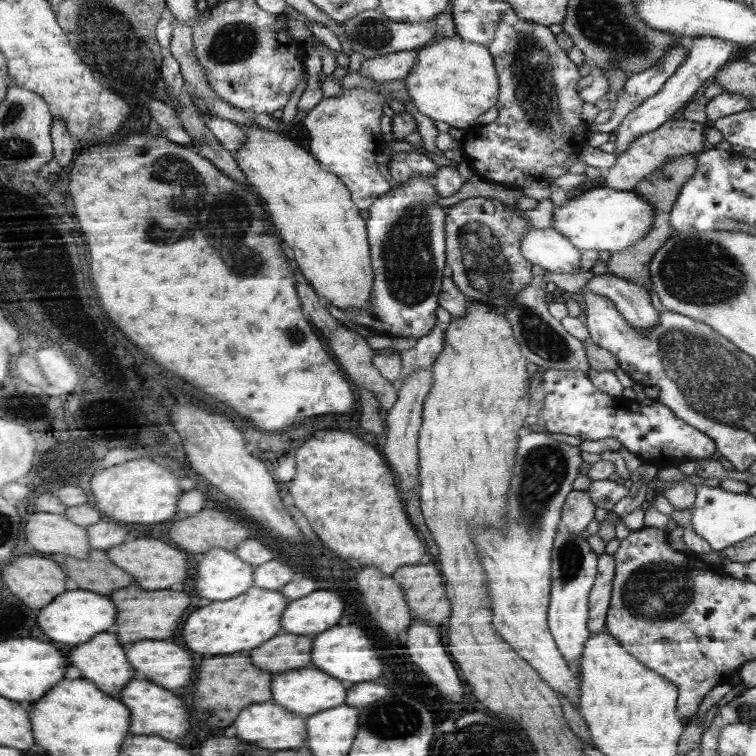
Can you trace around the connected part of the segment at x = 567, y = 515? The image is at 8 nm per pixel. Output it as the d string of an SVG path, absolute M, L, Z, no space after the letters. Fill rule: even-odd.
M574 490L565 501L560 527L568 529L568 532L580 534L595 519L596 509L587 491Z

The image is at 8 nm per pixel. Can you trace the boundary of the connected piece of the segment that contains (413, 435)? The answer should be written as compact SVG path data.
M418 369L410 373L405 381L398 384L397 401L387 412L385 418L386 434L384 434L384 450L390 456L390 464L394 464L394 472L398 472L402 480L402 490L418 490L418 438L423 423L423 402L432 388L433 376L430 369Z

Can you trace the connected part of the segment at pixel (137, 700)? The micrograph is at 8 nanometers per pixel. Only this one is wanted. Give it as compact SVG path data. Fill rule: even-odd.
M134 680L130 688L122 694L122 700L134 708L134 734L144 734L144 736L166 736L166 740L182 740L190 726L190 712L182 698L172 694L170 690L148 682L148 680Z

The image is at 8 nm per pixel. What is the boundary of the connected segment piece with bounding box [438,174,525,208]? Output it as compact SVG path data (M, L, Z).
M474 174L473 177L464 181L462 188L460 188L456 194L446 196L446 198L439 198L438 205L447 208L460 202L461 200L472 197L476 198L477 196L495 198L505 202L508 206L514 206L518 198L525 196L525 194L522 192L522 189L505 187L504 185L496 184L493 181L486 181L478 174Z

